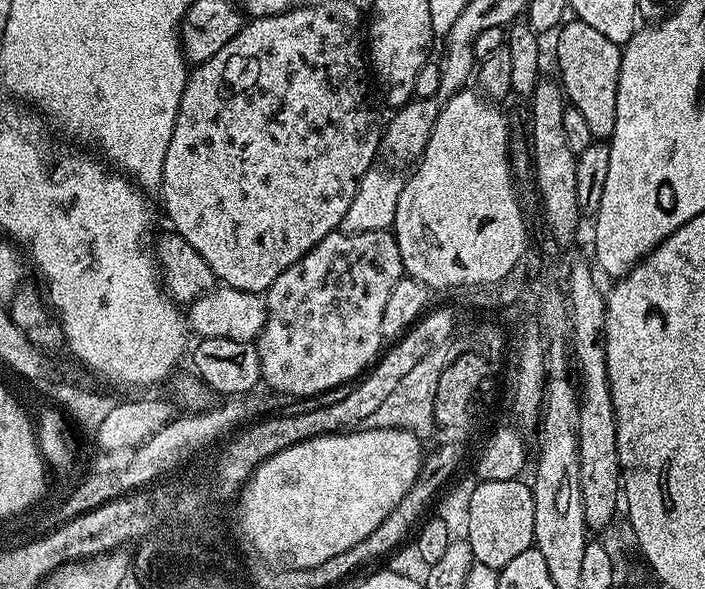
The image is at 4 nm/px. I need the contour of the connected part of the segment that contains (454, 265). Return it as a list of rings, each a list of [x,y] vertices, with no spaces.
[[[461,90],[443,101],[440,114],[434,122],[434,130],[430,134],[430,142],[426,144],[426,150],[421,154],[418,163],[411,169],[412,177],[409,175],[405,179],[402,194],[398,194],[394,235],[398,242],[398,250],[402,254],[404,271],[411,279],[422,282],[430,290],[436,290],[436,288],[451,290],[470,284],[496,284],[498,278],[506,278],[506,274],[510,274],[510,270],[514,270],[523,261],[520,259],[523,258],[524,251],[528,248],[528,228],[524,225],[524,212],[520,209],[520,200],[516,197],[515,186],[517,185],[514,183],[509,160],[508,120],[496,109],[499,107],[485,99],[479,91],[468,91]]]

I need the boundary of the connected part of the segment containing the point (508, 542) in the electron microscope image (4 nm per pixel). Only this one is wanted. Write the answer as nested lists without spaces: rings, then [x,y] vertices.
[[[517,478],[515,480],[507,480],[506,482],[486,482],[485,480],[479,481],[474,494],[471,495],[470,501],[470,526],[469,536],[467,538],[468,545],[472,551],[473,561],[482,566],[488,566],[497,570],[506,566],[506,562],[512,561],[518,554],[522,554],[522,550],[533,547],[534,544],[534,498],[532,497],[532,489],[527,483],[523,484],[523,479]]]

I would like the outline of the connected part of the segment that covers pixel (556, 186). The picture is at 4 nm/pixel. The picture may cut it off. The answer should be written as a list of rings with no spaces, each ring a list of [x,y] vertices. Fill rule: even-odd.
[[[541,79],[530,99],[532,105],[532,144],[530,155],[534,161],[534,181],[540,187],[540,198],[544,202],[544,216],[548,219],[547,231],[560,246],[566,246],[576,236],[576,227],[582,221],[582,215],[577,199],[577,179],[575,177],[575,164],[577,153],[570,150],[566,143],[566,129],[562,126],[562,114],[566,107],[566,97],[563,87],[555,79]]]

